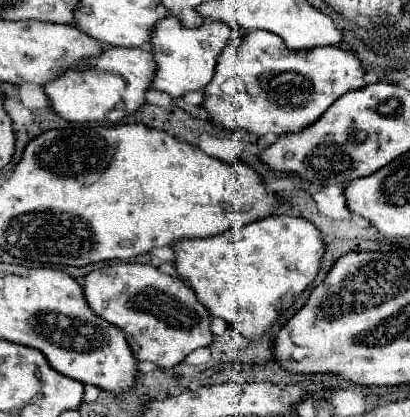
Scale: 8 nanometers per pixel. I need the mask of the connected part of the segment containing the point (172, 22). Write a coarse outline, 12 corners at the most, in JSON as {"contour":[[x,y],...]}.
{"contour":[[167,16],[153,30],[153,88],[173,98],[203,90],[227,42],[243,28],[185,28]]}

